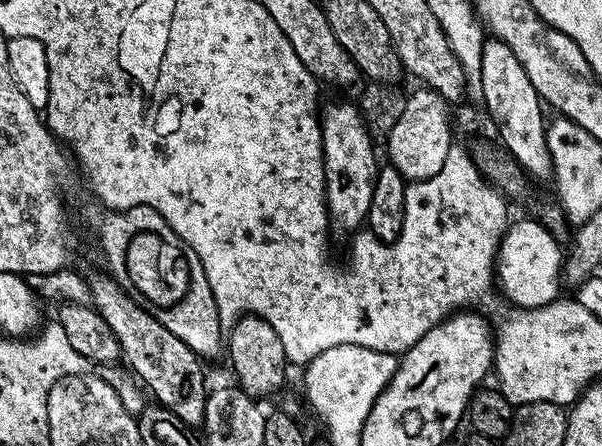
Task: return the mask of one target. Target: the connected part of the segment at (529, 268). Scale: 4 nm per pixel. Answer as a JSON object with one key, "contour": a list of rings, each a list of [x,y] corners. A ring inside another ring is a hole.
{"contour":[[[540,220],[517,221],[506,228],[501,237],[495,258],[495,281],[509,296],[508,304],[522,309],[552,305],[558,300],[557,280],[563,277],[563,249],[557,246],[558,238],[550,233]]]}

